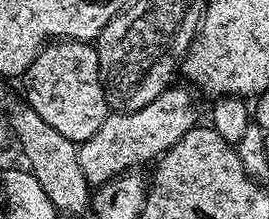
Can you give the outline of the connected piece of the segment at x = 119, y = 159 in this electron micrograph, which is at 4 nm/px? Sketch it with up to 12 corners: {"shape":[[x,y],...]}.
{"shape":[[175,84],[78,143],[88,186],[158,159],[200,121]]}

